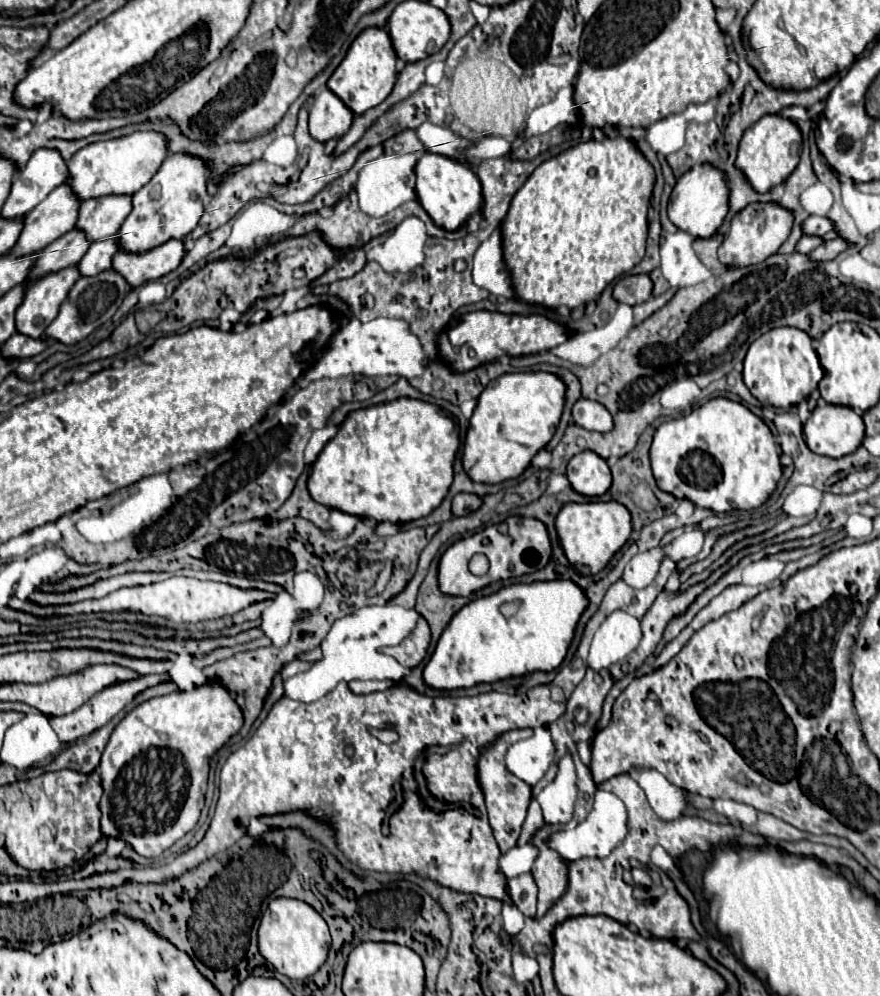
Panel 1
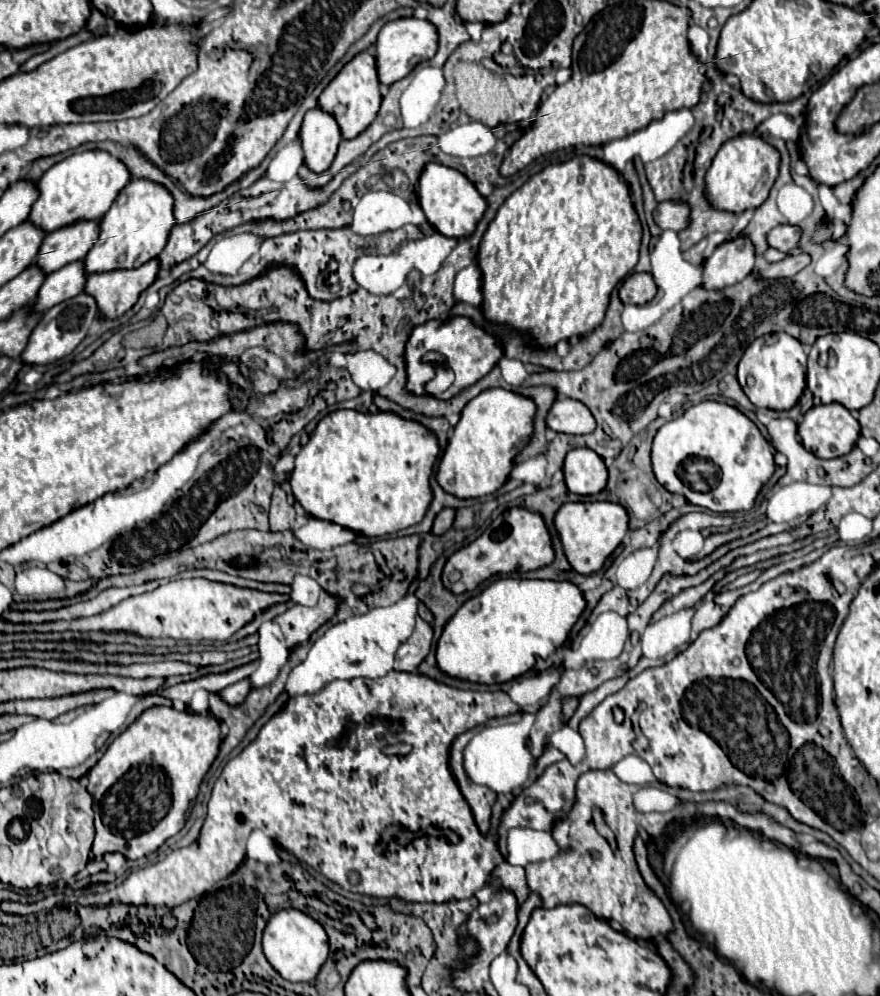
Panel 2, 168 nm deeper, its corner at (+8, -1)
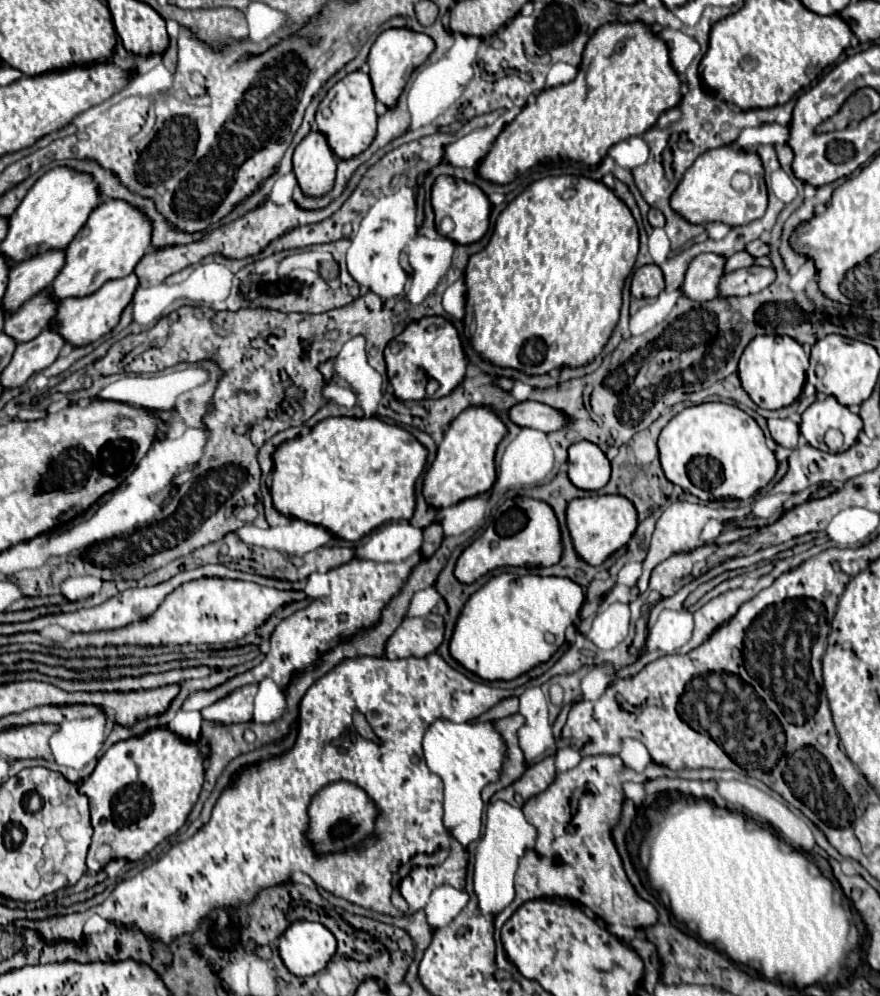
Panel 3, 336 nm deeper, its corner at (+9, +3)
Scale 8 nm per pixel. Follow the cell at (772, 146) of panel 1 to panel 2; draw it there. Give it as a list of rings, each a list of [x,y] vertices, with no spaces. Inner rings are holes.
[[[741,134],[739,138],[727,140],[711,160],[711,166],[705,174],[705,198],[713,210],[733,214],[759,208],[769,196],[769,190],[777,178],[777,170],[779,152],[753,134]]]

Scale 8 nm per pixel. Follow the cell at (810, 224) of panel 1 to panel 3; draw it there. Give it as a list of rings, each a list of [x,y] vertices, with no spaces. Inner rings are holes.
[[[758,238],[758,240],[754,240],[754,242],[750,242],[750,244],[746,246],[746,252],[750,252],[754,258],[760,258],[760,256],[770,254],[770,246],[768,246],[768,242],[764,242],[762,238]]]

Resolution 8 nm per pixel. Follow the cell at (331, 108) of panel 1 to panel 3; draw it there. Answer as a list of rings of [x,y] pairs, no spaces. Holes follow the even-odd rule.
[[[312,128],[296,146],[294,174],[300,188],[308,196],[322,196],[332,188],[336,176],[336,158],[320,130]]]

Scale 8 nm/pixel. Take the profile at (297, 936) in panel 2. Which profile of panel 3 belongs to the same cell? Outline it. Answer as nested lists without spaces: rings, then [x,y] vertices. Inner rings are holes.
[[[296,920],[278,938],[278,954],[294,976],[320,972],[336,952],[336,938],[318,922]]]

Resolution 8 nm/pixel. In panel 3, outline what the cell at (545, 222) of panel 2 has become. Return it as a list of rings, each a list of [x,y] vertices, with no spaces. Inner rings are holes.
[[[562,174],[562,176],[546,176],[540,178],[536,182],[532,182],[522,194],[518,194],[496,218],[496,226],[492,232],[492,238],[488,242],[488,246],[470,256],[470,262],[466,266],[466,334],[472,336],[472,344],[474,348],[482,354],[484,360],[502,366],[502,368],[516,368],[522,370],[526,374],[546,374],[550,370],[554,370],[556,366],[584,366],[590,360],[594,360],[596,354],[600,354],[600,350],[604,348],[604,344],[608,342],[618,316],[620,316],[620,306],[622,306],[622,288],[624,288],[624,280],[626,276],[632,272],[636,256],[639,253],[639,230],[636,226],[636,220],[632,216],[632,212],[628,210],[628,206],[614,194],[614,190],[610,190],[604,182],[600,180],[592,180],[586,176],[573,176],[572,174]],[[562,192],[574,192],[570,198],[564,198]]]

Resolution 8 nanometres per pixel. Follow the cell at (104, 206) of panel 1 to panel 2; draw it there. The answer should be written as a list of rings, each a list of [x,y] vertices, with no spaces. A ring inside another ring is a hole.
[[[83,222],[83,226],[67,226],[67,230],[55,230],[55,234],[47,234],[43,240],[35,266],[41,268],[45,276],[53,274],[55,270],[77,262],[87,254],[95,242],[95,222]]]

